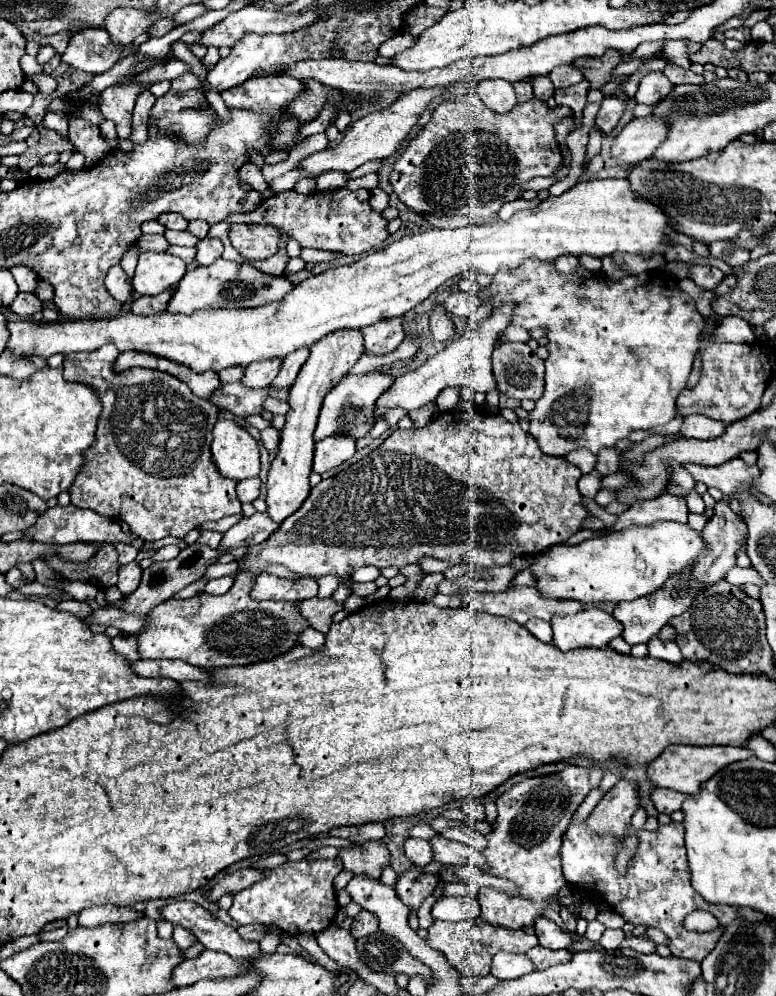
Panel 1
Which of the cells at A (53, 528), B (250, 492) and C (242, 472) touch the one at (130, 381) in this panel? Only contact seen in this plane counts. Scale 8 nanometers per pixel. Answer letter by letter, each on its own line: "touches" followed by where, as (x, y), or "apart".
A: touches (94, 511)
B: touches (236, 493)
C: touches (212, 457)

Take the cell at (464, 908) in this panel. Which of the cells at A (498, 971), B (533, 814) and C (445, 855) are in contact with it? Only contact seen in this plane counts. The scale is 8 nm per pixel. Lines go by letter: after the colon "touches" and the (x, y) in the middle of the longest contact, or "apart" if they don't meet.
A: apart
B: touches (479, 905)
C: apart

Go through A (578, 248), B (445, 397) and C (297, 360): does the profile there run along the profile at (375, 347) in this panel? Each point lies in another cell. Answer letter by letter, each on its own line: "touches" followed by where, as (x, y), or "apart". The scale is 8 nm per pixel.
A: touches (381, 319)
B: apart
C: apart

